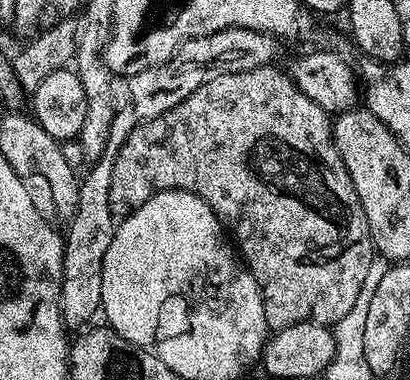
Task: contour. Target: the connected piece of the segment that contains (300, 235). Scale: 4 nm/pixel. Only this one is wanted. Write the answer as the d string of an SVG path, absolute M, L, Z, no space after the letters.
M267 64L260 68L252 68L248 72L216 76L216 80L208 80L208 84L196 88L196 92L192 92L176 108L164 112L158 118L153 118L151 122L135 126L114 158L110 207L116 216L125 216L133 207L142 206L153 194L159 194L162 190L187 190L189 194L203 198L218 215L218 221L223 227L228 228L240 251L243 263L262 290L264 316L271 331L283 330L301 322L333 327L334 323L344 320L344 315L351 310L352 304L356 304L360 288L364 288L368 267L376 256L374 241L368 228L368 216L364 216L364 208L360 204L360 196L356 196L356 188L348 176L348 168L344 160L340 160L340 152L334 143L331 115L327 114L324 108L320 108L316 100L310 100L308 96L304 96L304 92L300 92L300 88L285 69L277 70L278 68L277 65Z

